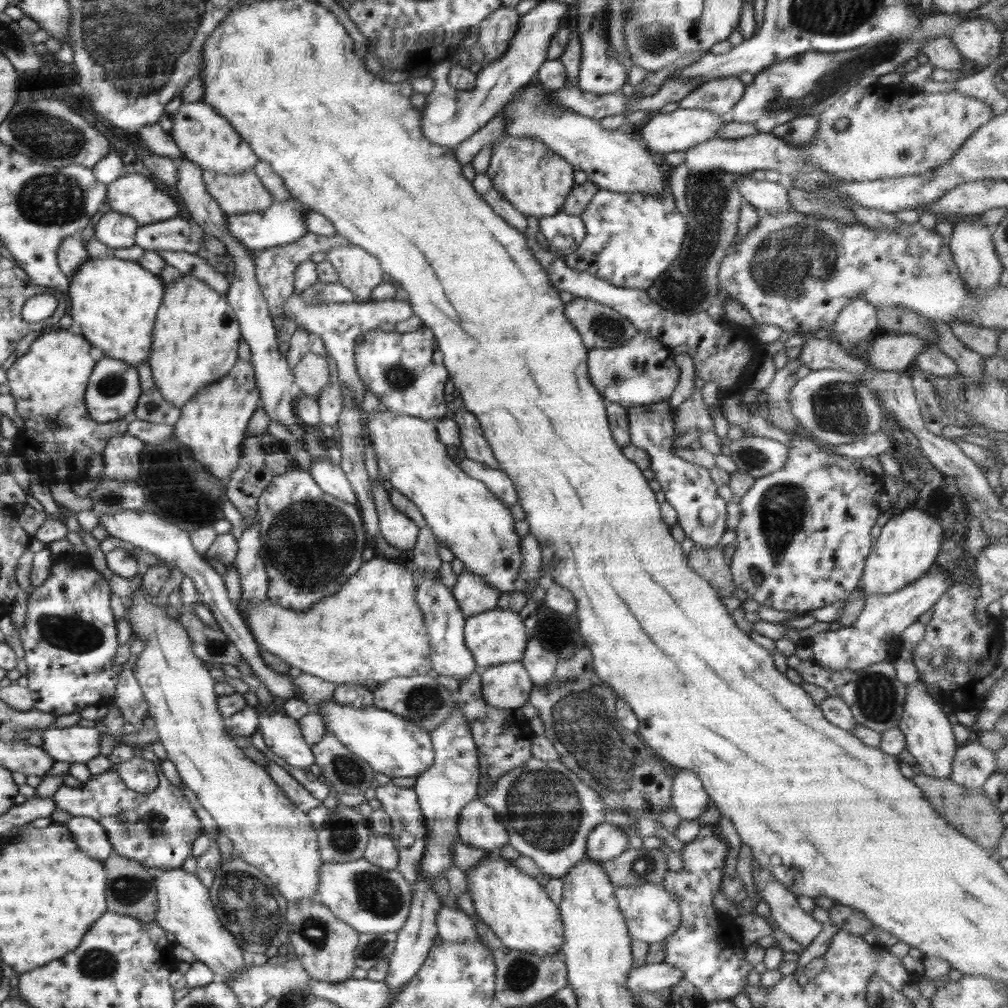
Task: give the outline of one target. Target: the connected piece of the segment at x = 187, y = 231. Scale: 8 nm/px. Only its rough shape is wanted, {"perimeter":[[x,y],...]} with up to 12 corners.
{"perimeter":[[182,216],[140,226],[146,251],[196,253],[204,230]]}

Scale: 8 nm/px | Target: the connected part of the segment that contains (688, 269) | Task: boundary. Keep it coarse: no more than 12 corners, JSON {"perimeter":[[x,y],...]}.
{"perimeter":[[689,172],[678,258],[646,288],[684,314],[718,301],[739,175]]}

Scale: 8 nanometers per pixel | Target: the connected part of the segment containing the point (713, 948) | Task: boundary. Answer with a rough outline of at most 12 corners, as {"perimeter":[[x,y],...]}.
{"perimeter":[[702,826],[663,888],[681,922],[664,963],[707,1003],[732,1002],[753,967],[714,907],[729,843]]}

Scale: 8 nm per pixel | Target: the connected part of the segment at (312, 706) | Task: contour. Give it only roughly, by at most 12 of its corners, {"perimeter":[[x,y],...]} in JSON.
{"perimeter":[[306,672],[292,677],[309,712],[333,698],[336,684]]}

